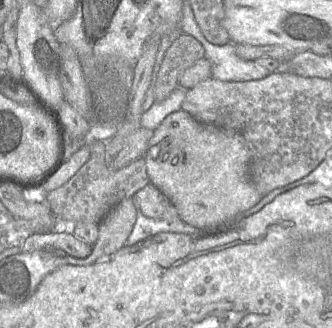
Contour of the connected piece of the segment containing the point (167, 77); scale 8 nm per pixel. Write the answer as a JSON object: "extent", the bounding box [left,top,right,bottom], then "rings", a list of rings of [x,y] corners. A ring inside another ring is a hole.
{"extent":[155,34,205,101],"rings":[[[181,34],[168,48],[157,74],[155,101],[165,100],[179,87],[179,80],[186,69],[205,58],[203,45],[188,34]]]}

